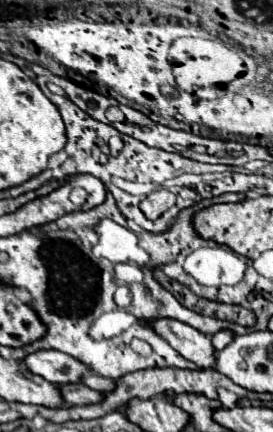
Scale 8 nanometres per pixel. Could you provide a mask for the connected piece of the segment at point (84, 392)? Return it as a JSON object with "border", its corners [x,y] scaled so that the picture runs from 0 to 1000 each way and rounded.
{"border":[[[234,889],[234,894],[212,894],[212,903],[249,940],[308,935],[308,931],[366,931],[366,907],[308,889]]]}

